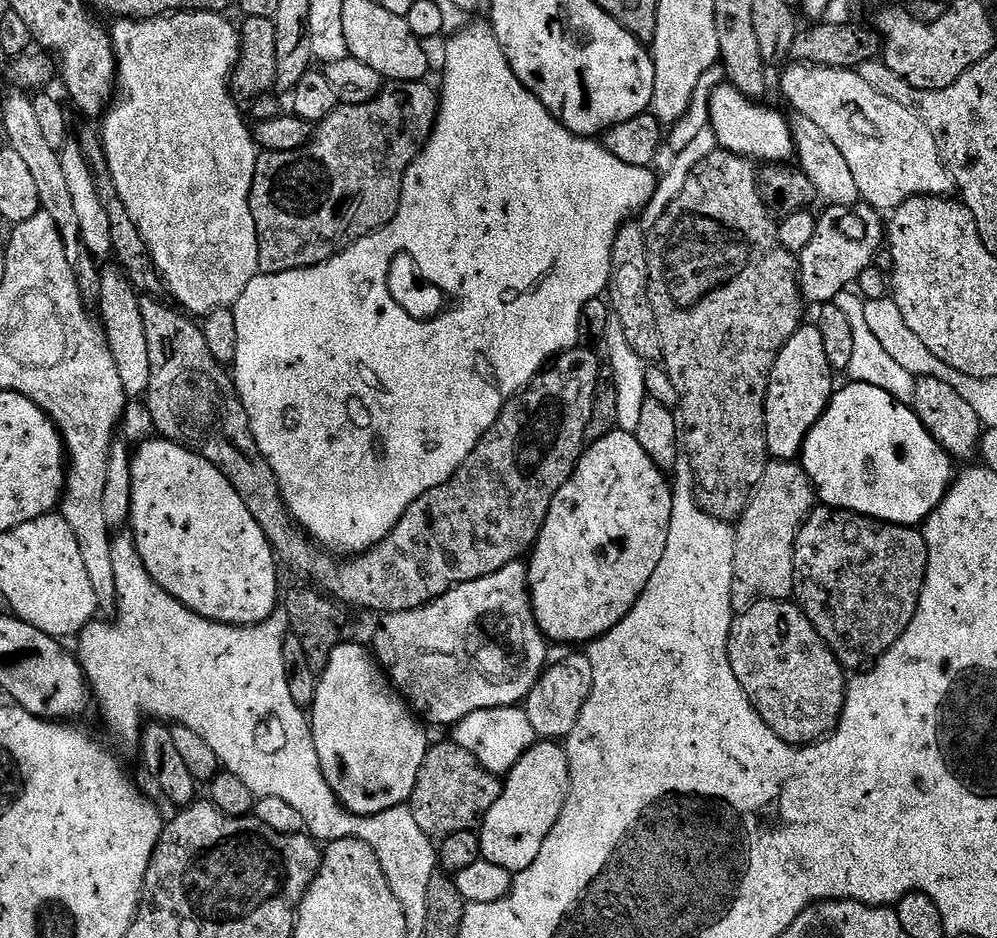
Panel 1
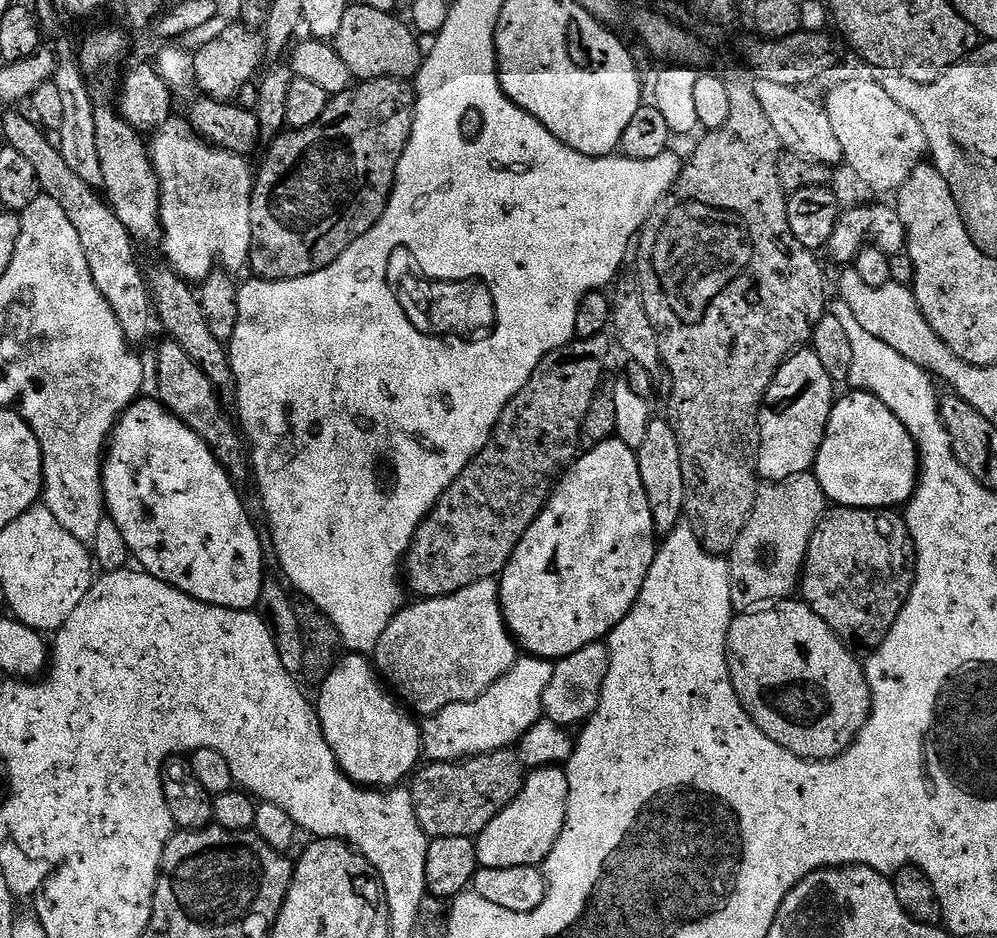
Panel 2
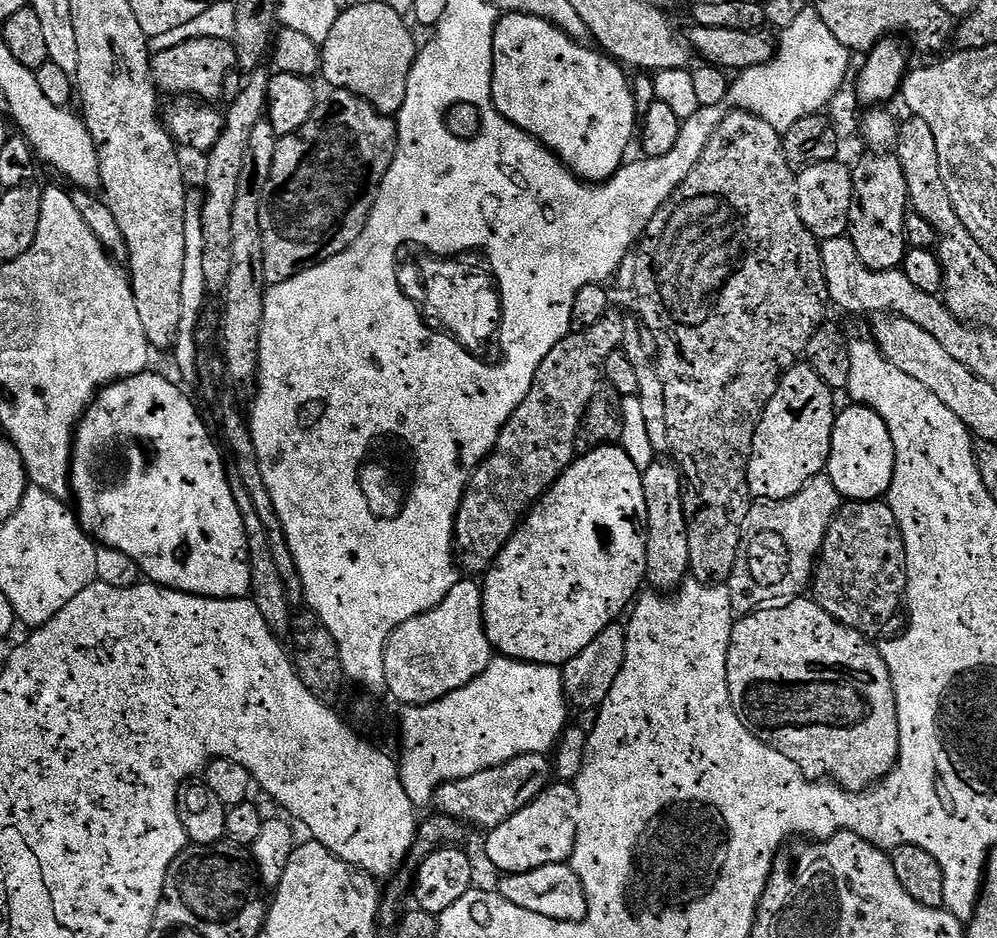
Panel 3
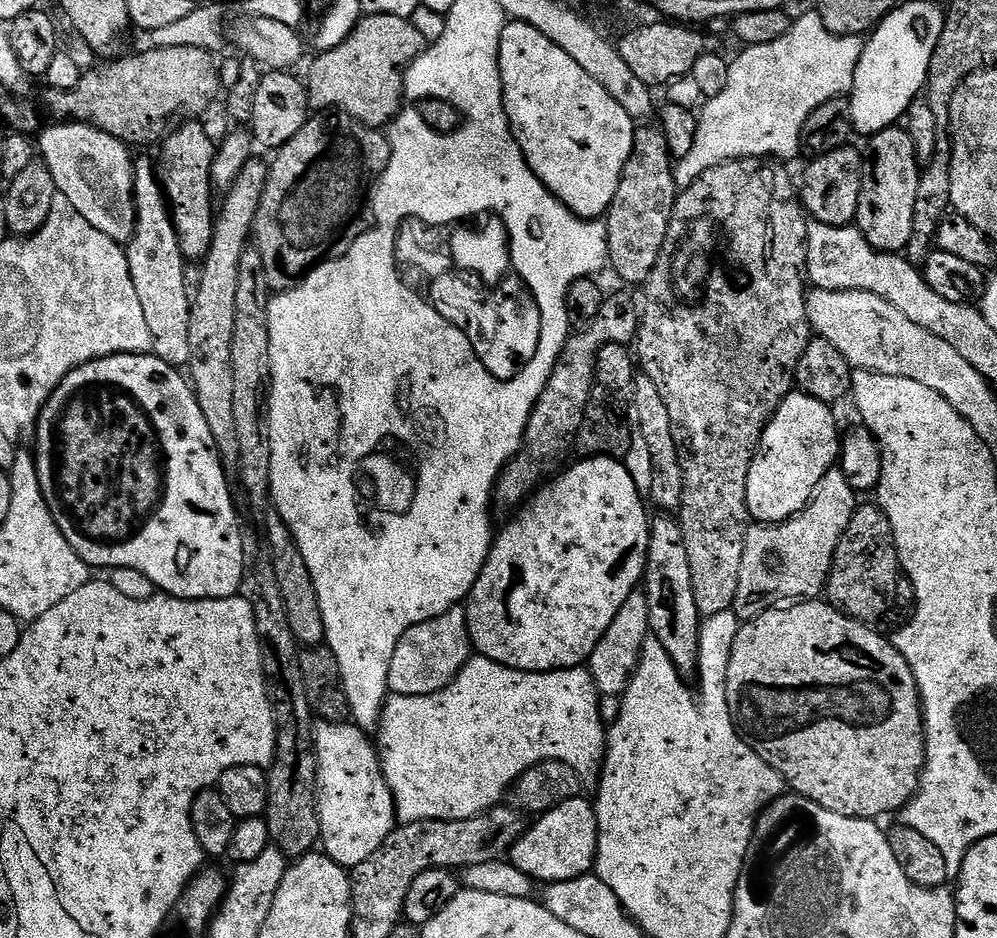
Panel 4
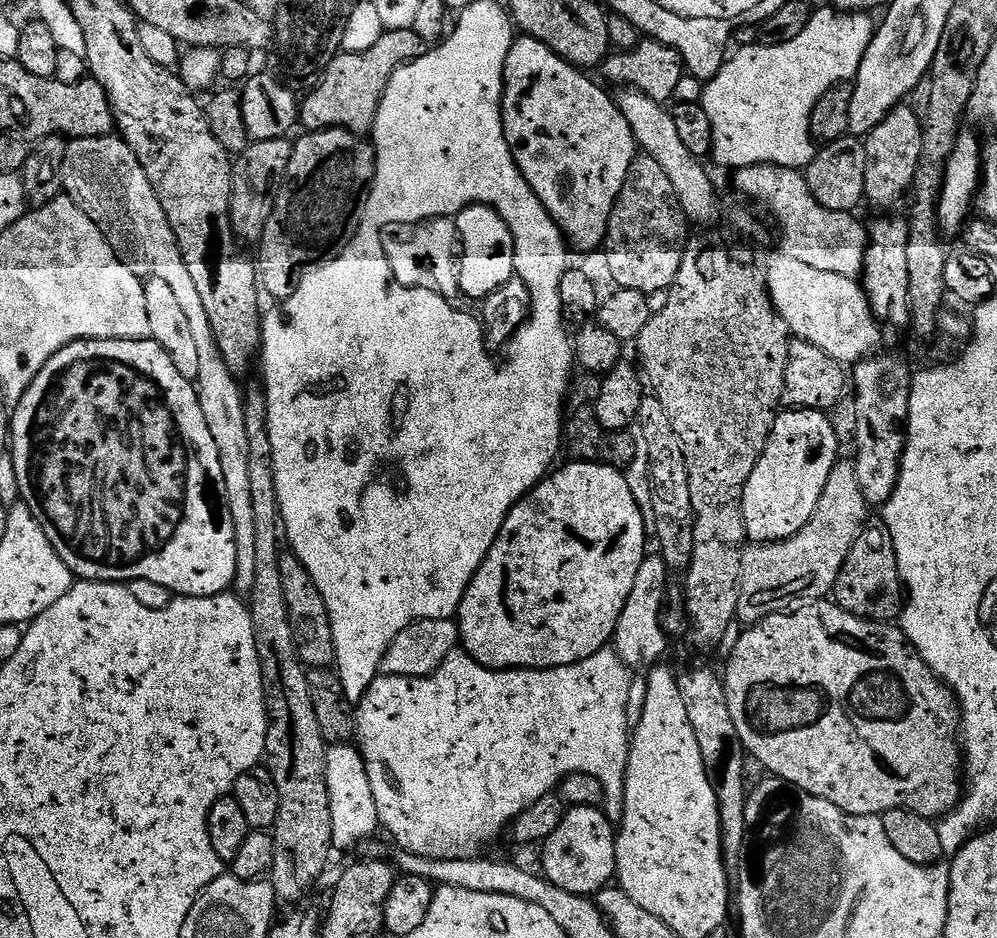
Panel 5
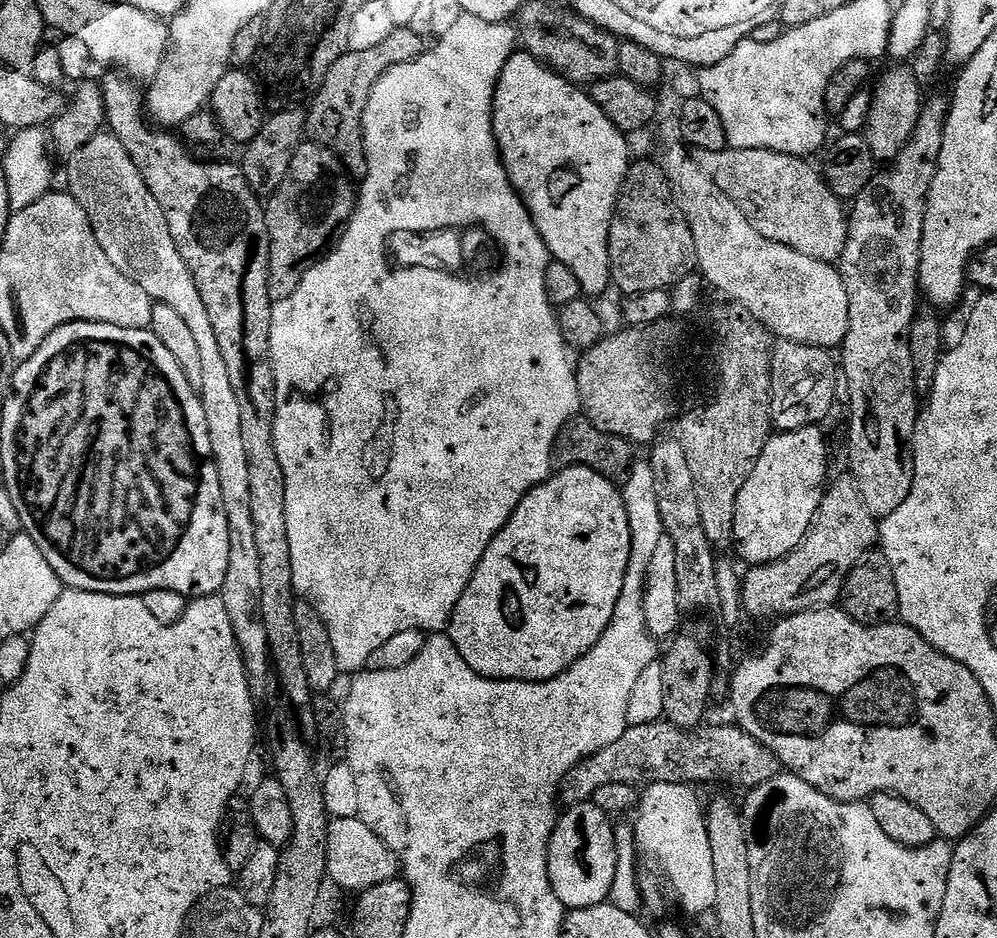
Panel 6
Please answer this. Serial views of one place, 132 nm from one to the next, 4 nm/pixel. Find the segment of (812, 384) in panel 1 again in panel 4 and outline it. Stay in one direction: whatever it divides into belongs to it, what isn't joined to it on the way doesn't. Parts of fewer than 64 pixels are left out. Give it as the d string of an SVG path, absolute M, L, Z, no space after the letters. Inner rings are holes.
M799 390L789 392L786 399L778 406L778 410L772 415L772 421L764 428L760 444L756 447L756 456L750 466L750 474L746 478L746 506L748 507L749 517L756 524L780 524L783 520L797 516L810 502L810 498L814 494L814 486L818 486L818 482L822 482L822 474L826 474L831 468L837 467L842 447L842 432L836 429L836 416L832 412L835 411L829 405L823 404L818 398L807 396L806 393Z

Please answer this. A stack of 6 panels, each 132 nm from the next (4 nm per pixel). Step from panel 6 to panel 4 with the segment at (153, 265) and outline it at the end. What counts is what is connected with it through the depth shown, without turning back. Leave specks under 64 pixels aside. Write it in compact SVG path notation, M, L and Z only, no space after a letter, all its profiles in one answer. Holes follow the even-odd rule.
M52 122L41 134L40 144L38 140L38 152L54 178L57 193L66 197L70 206L74 206L74 210L78 210L78 214L82 214L82 218L94 226L94 230L102 230L106 238L115 240L121 246L127 245L136 229L136 203L132 200L134 156L128 153L131 152L129 145L89 124Z

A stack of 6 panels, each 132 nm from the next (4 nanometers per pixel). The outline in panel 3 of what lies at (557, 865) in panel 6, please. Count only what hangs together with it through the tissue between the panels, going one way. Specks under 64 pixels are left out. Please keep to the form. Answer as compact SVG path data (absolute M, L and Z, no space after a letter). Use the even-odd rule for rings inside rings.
M568 782L553 783L542 795L534 798L534 802L518 810L518 814L506 818L506 822L491 829L487 833L484 852L500 874L538 870L538 866L571 861L576 845L577 818L578 794L575 787Z

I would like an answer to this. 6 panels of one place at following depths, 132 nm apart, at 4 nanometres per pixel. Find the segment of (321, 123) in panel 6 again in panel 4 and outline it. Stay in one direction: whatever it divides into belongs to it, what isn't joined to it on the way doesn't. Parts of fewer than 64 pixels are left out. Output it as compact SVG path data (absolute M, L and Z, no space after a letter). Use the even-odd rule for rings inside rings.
M389 14L365 15L350 38L342 42L342 46L321 52L315 57L317 60L306 75L309 105L316 110L339 110L371 128L387 129L399 116L401 108L405 107L404 76L412 63L422 55L425 47L424 38L414 28L411 19Z

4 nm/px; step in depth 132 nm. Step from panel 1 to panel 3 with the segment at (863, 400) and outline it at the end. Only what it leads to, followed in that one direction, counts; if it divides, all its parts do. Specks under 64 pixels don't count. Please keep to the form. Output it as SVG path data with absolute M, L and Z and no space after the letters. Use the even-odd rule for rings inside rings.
M853 403L839 413L832 431L832 445L826 475L845 501L878 500L888 495L888 487L894 478L894 442L890 442L890 430L874 410Z

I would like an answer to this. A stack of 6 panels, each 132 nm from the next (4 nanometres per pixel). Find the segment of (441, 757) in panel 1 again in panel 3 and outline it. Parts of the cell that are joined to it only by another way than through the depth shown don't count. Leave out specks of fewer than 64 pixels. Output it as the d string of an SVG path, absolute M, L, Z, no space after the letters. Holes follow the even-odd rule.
M545 753L522 754L497 768L486 768L477 776L444 785L434 797L434 808L439 815L449 816L468 826L477 824L483 830L491 830L534 802L534 798L542 795L553 780L554 764Z

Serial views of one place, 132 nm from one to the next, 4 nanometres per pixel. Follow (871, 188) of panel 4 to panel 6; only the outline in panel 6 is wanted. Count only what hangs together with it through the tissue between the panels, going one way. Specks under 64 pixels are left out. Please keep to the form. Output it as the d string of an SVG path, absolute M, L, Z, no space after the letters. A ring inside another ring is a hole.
M892 66L880 80L876 92L871 93L872 106L868 111L868 122L864 125L863 136L870 142L870 150L878 162L896 160L900 151L912 140L918 126L918 118L924 113L926 103L916 72L908 66ZM924 95L924 96L923 96ZM885 160L885 161L884 161Z

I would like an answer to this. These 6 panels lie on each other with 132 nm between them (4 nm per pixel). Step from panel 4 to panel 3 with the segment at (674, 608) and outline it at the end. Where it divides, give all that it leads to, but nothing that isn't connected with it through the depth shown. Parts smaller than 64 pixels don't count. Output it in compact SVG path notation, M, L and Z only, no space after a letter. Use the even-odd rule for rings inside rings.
M657 459L642 472L648 519L646 580L649 585L653 584L656 587L653 589L660 594L671 593L690 576L690 538L684 513L684 485L679 467L665 460Z

